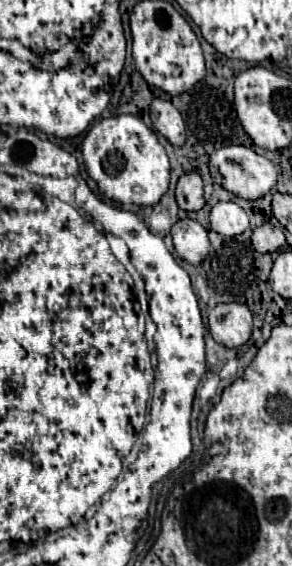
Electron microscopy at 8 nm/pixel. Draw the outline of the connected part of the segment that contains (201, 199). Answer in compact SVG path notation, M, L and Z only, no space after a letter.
M197 172L183 174L177 182L177 204L185 212L197 212L205 206L205 194L203 194L203 180Z

